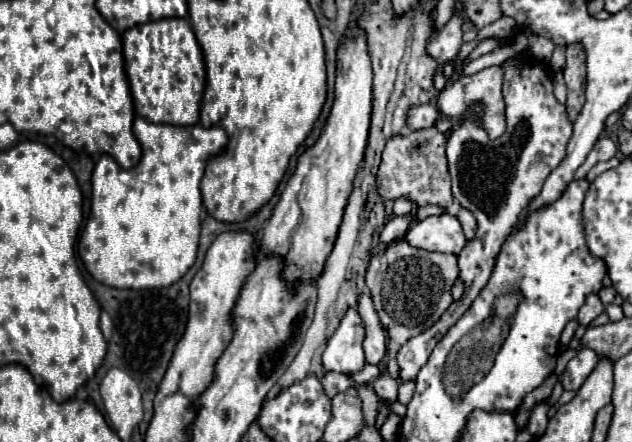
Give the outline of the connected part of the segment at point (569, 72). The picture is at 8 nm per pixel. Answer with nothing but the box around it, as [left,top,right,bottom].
[564,44,586,122]

